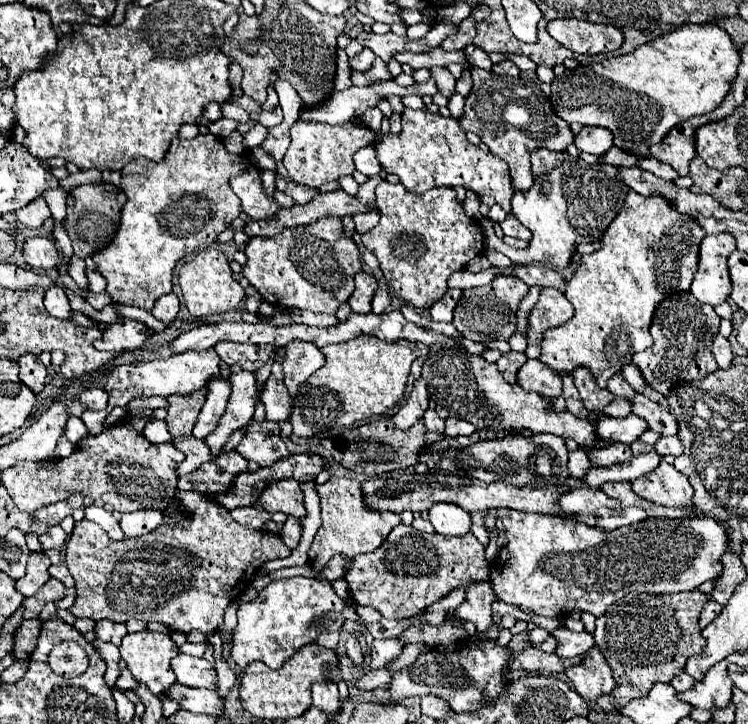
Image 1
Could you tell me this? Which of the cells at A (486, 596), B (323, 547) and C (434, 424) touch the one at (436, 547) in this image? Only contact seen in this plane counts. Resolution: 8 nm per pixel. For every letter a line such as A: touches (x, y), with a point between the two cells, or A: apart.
A: touches (478, 582)
B: touches (375, 548)
C: apart

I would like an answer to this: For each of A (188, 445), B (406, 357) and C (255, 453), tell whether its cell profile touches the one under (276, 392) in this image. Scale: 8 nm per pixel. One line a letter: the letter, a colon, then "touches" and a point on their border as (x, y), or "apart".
A: apart
B: touches (291, 408)
C: touches (272, 420)

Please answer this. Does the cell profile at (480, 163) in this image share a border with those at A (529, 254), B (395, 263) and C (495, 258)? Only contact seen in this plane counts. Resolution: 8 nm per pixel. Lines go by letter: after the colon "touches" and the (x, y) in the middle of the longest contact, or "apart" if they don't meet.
A: touches (508, 202)
B: touches (426, 191)
C: apart

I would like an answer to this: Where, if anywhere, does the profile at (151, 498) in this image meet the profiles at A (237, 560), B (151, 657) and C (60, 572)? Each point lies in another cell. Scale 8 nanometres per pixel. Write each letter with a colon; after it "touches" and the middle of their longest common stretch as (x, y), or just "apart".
A: touches (171, 502)
B: apart
C: apart

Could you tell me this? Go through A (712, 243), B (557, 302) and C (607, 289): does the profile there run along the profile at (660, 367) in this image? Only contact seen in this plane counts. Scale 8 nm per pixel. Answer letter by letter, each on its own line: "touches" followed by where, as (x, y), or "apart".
A: touches (699, 300)
B: apart
C: touches (652, 322)

